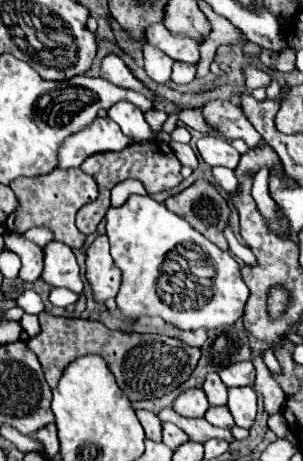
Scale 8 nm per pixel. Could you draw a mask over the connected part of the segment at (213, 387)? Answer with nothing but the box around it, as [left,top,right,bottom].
[204,374,228,406]

